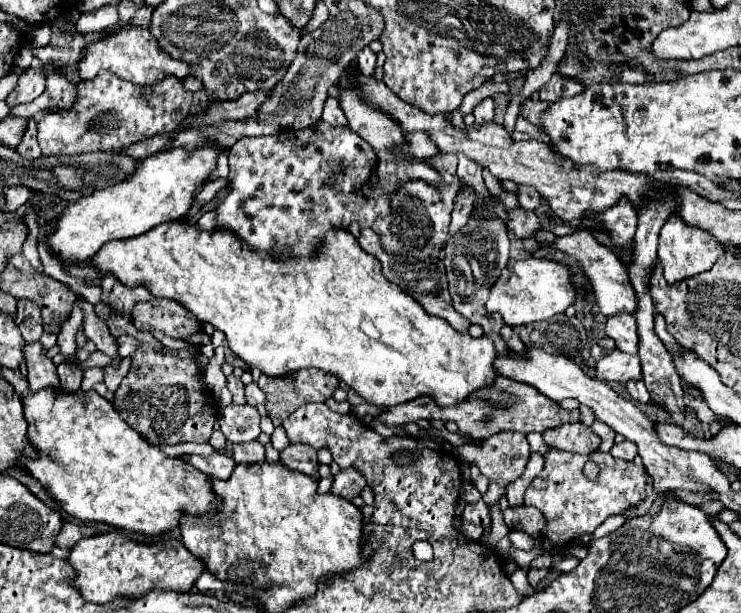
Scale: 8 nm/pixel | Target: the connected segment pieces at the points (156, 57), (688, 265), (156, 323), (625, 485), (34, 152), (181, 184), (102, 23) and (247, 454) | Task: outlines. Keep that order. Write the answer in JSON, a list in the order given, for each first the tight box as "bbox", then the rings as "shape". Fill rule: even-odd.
[{"bbox":[79,26,193,86],"shape":[[[129,26],[129,28],[121,30],[121,34],[113,34],[109,38],[103,38],[101,42],[95,42],[93,46],[89,46],[87,56],[79,62],[79,76],[83,80],[89,80],[89,78],[95,78],[99,74],[99,70],[111,70],[117,76],[121,76],[137,86],[153,86],[159,80],[163,80],[165,76],[175,76],[179,80],[193,76],[193,70],[187,62],[173,60],[169,54],[165,54],[159,48],[157,38],[153,38],[153,34],[149,30],[141,30],[137,26]]]},{"bbox":[657,214,725,284],"shape":[[[673,214],[667,218],[667,222],[661,228],[657,256],[663,264],[665,280],[669,284],[673,284],[673,282],[681,282],[681,278],[701,274],[701,270],[709,270],[713,266],[713,262],[717,260],[717,254],[721,254],[723,250],[725,248],[721,242],[717,242],[717,238],[713,238],[711,234],[705,234],[705,230],[685,226],[685,222],[677,214]]]},{"bbox":[133,298,197,338],"shape":[[[151,298],[147,302],[139,302],[133,308],[133,324],[139,330],[161,330],[173,338],[185,338],[197,332],[197,318],[189,314],[177,302],[169,302],[167,298]]]},{"bbox":[525,448,645,548],"shape":[[[553,448],[549,454],[545,454],[545,468],[541,476],[537,476],[527,488],[525,504],[535,506],[543,514],[547,524],[543,530],[543,538],[553,542],[555,548],[563,548],[583,534],[593,534],[593,530],[609,516],[623,514],[625,510],[631,510],[639,502],[643,502],[645,486],[645,468],[635,466],[635,462],[617,460],[611,454],[603,454],[599,450],[581,456]],[[589,460],[599,466],[599,476],[595,480],[587,480],[583,474],[583,466]]]},{"bbox":[15,118,41,160],"shape":[[[31,118],[31,122],[29,122],[29,128],[27,128],[25,136],[23,136],[23,142],[21,142],[15,150],[17,150],[17,152],[21,154],[21,158],[25,158],[25,160],[41,158],[41,148],[39,148],[39,144],[37,144],[37,124],[35,124],[33,118]]]},{"bbox":[47,142,221,264],"shape":[[[209,142],[193,152],[177,148],[145,158],[137,172],[125,178],[125,182],[117,182],[97,194],[91,194],[89,198],[69,204],[59,220],[51,222],[53,232],[47,234],[49,248],[59,254],[59,260],[65,264],[87,262],[109,240],[133,238],[163,222],[183,218],[193,204],[195,192],[201,190],[201,186],[209,180],[209,174],[215,170],[219,154],[221,150]]]},{"bbox":[77,6,119,32],"shape":[[[107,6],[107,8],[97,8],[97,12],[83,12],[79,22],[77,22],[77,30],[81,32],[95,32],[95,30],[105,30],[113,24],[119,22],[119,14],[117,14],[117,6]]]},{"bbox":[231,440,265,464],"shape":[[[257,440],[243,442],[243,444],[233,444],[231,446],[233,460],[239,464],[253,464],[253,462],[263,462],[265,460],[265,450]]]}]

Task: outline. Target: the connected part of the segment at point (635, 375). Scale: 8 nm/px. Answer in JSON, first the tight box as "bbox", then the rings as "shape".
{"bbox":[597,350,643,384],"shape":[[[613,350],[597,364],[597,378],[617,384],[627,384],[629,380],[643,380],[639,356],[621,354],[619,350]]]}

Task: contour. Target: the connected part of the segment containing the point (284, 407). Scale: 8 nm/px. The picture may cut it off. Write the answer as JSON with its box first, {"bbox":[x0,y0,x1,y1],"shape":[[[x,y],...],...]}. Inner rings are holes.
{"bbox":[257,368,339,426],"shape":[[[309,368],[309,370],[297,370],[293,374],[283,376],[283,378],[281,376],[271,378],[271,376],[261,374],[257,384],[267,394],[265,408],[269,412],[269,418],[273,420],[275,426],[281,426],[281,420],[285,420],[289,414],[293,414],[299,406],[309,404],[309,402],[325,402],[333,394],[333,390],[339,386],[339,378],[329,374],[329,372],[323,372],[323,370],[317,370],[317,368]]]}

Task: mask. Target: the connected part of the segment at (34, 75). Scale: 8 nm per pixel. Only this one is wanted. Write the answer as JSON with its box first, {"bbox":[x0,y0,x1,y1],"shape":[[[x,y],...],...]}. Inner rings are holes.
{"bbox":[5,66,53,106],"shape":[[[53,66],[47,70],[25,70],[25,74],[19,76],[17,86],[11,90],[5,102],[9,102],[11,106],[17,106],[17,104],[25,104],[41,96],[45,90],[45,78],[49,70],[53,70]]]}

